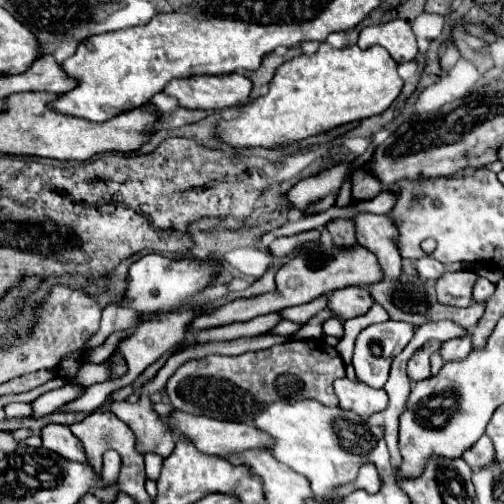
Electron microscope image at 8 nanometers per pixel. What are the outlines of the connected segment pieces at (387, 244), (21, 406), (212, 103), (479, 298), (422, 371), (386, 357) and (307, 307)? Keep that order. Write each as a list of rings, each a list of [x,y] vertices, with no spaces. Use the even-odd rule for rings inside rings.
[[[356,212],[352,220],[356,226],[358,244],[378,256],[386,278],[398,278],[402,274],[402,256],[392,242],[396,236],[396,226],[392,220],[370,212]]]
[[[15,402],[6,406],[5,414],[7,418],[24,417],[28,418],[32,415],[32,406],[28,403]]]
[[[200,74],[188,78],[174,78],[162,90],[168,96],[174,96],[182,108],[202,108],[216,110],[228,108],[248,98],[252,82],[242,74]]]
[[[478,278],[478,280],[474,282],[472,300],[476,300],[476,302],[484,302],[484,300],[488,300],[492,294],[494,294],[494,284],[492,284],[490,280],[486,280],[486,278]]]
[[[422,350],[418,352],[410,362],[408,362],[408,378],[412,382],[418,382],[418,380],[426,380],[430,376],[430,350]]]
[[[388,320],[388,322],[382,322],[382,324],[372,324],[366,330],[362,330],[358,340],[356,340],[354,358],[352,358],[352,366],[354,366],[358,382],[364,382],[370,388],[382,388],[384,382],[388,380],[388,372],[390,372],[392,360],[412,340],[414,330],[416,330],[414,324],[396,322],[396,320]]]
[[[320,296],[320,298],[316,298],[310,304],[302,304],[302,306],[294,306],[294,308],[284,308],[284,310],[280,310],[280,314],[286,320],[298,322],[298,324],[306,324],[314,314],[318,314],[320,310],[326,308],[326,302],[328,302],[328,296]]]

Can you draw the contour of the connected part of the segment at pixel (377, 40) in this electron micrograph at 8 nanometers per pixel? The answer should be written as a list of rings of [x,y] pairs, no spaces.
[[[390,20],[364,28],[360,32],[358,46],[362,50],[368,50],[370,46],[382,46],[390,52],[396,64],[412,62],[418,54],[416,36],[406,20]]]

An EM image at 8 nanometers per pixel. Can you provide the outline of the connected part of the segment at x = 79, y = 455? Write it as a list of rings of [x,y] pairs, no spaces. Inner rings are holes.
[[[50,424],[42,430],[42,446],[60,454],[62,458],[68,458],[72,462],[82,462],[88,464],[84,448],[80,446],[80,440],[74,438],[68,426],[58,426]]]

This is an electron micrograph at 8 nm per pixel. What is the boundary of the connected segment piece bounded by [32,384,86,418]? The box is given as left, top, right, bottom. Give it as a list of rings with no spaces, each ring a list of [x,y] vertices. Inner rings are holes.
[[[68,384],[68,386],[62,386],[58,390],[42,394],[38,400],[32,402],[32,406],[34,406],[34,418],[56,412],[60,406],[64,406],[64,404],[80,398],[84,394],[84,390],[86,390],[84,386],[72,386],[72,384]]]

